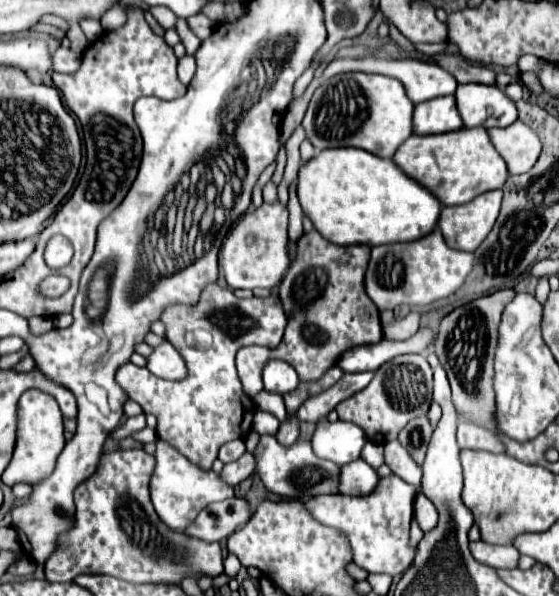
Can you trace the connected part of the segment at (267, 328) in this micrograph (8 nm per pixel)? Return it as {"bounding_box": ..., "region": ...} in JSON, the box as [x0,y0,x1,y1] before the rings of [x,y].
{"bounding_box":[116,284,286,470],"region":[[[208,284],[196,306],[170,306],[162,314],[162,322],[166,324],[168,342],[188,364],[188,378],[180,382],[162,380],[152,376],[148,368],[136,368],[128,362],[118,370],[116,382],[130,400],[142,406],[144,414],[156,416],[160,440],[172,444],[198,468],[210,470],[220,446],[236,438],[246,438],[252,428],[256,406],[242,390],[234,356],[242,346],[264,344],[276,348],[280,344],[286,328],[286,314],[280,304],[278,286],[270,290],[268,298],[240,300],[232,290]]]}

